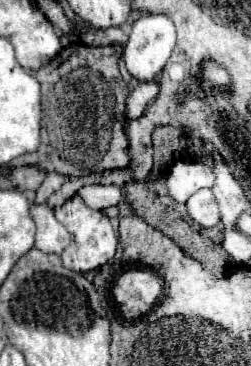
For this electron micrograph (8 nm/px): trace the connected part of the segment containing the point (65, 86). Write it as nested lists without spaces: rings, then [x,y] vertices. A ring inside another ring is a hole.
[[[73,42],[63,48],[53,62],[35,72],[35,78],[41,84],[41,92],[49,94],[43,96],[43,126],[45,130],[51,128],[53,134],[51,138],[47,132],[47,138],[55,146],[53,166],[57,172],[79,176],[125,168],[129,164],[129,144],[123,132],[129,88],[119,74],[119,52],[113,46],[95,48],[83,42]],[[71,110],[75,112],[73,118]],[[77,110],[81,110],[81,118],[77,118]]]

